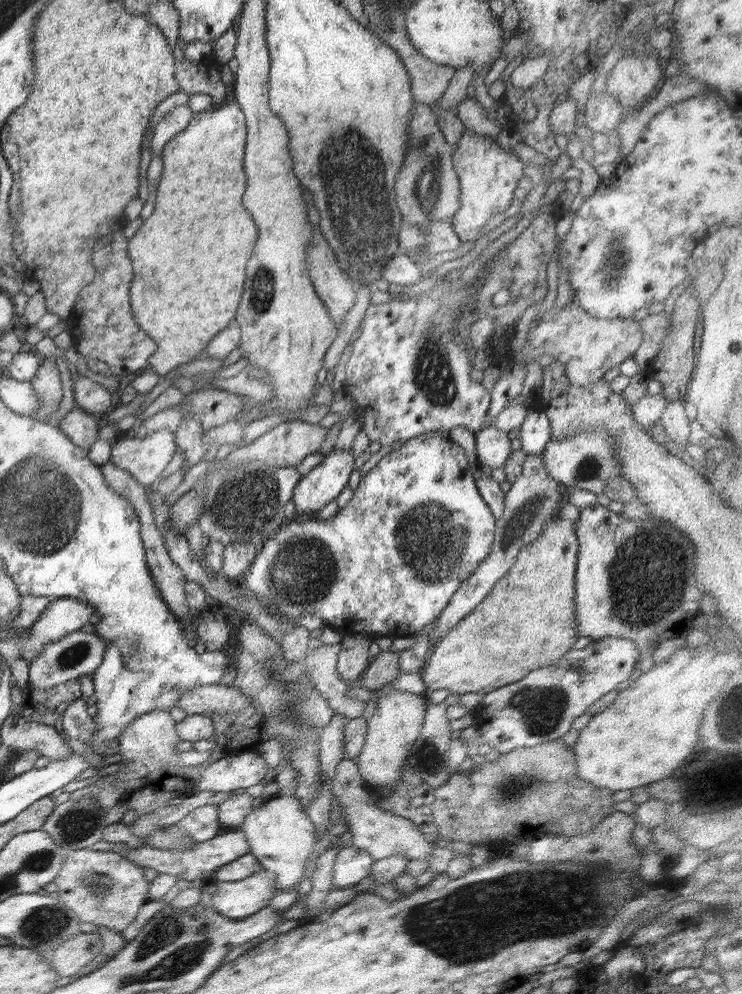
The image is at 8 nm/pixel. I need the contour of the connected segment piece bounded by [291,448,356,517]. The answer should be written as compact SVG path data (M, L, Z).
M332 450L306 475L293 490L292 502L298 517L315 516L330 504L348 485L354 470L354 454L350 450Z

